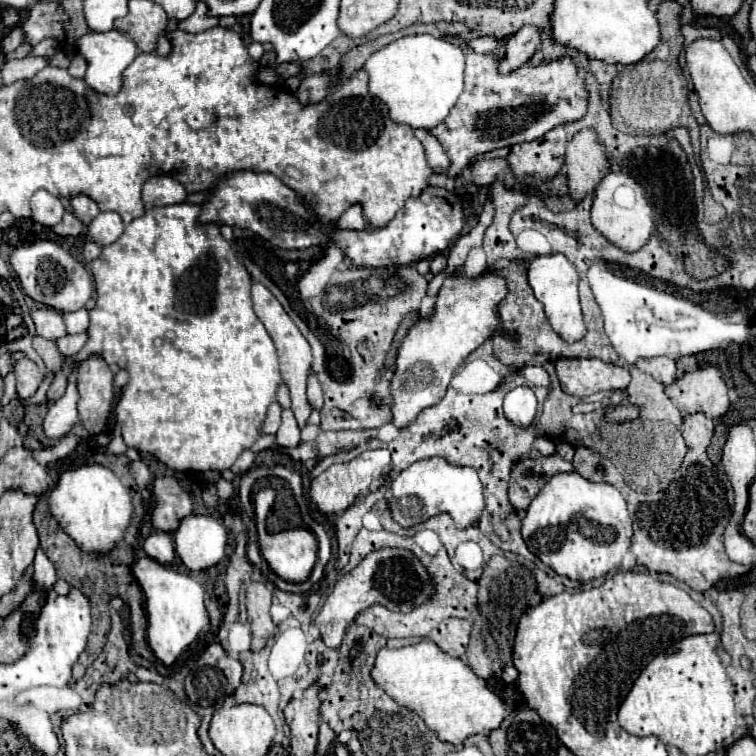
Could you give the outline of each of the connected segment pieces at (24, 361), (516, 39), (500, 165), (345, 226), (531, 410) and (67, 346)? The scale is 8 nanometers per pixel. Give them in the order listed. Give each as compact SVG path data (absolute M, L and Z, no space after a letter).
M20 358L14 366L14 374L16 374L16 382L18 382L18 386L16 386L18 398L26 400L26 398L34 396L38 386L42 384L42 374L40 374L38 366L28 358Z
M524 26L522 30L518 30L506 42L506 54L504 54L504 60L500 64L500 72L508 74L508 72L516 70L518 66L526 64L532 58L532 54L540 48L540 42L542 42L540 28Z
M492 158L492 160L478 160L472 166L472 176L478 186L488 186L492 184L502 172L506 170L506 160L502 158Z
M350 206L336 222L336 226L340 230L364 230L366 228L366 220L362 216L362 208L360 206Z
M526 386L510 390L504 398L504 414L516 426L530 426L536 416L536 395Z
M80 332L76 336L66 336L66 338L60 338L56 344L60 348L60 352L64 356L74 356L78 354L78 350L82 350L82 346L88 342L88 332Z

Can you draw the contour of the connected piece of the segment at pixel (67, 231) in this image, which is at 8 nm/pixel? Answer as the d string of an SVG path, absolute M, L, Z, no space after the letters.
M66 212L64 218L62 218L62 222L56 224L56 226L52 226L52 230L58 236L78 236L80 232L84 232L84 226L82 226L82 222L74 214Z

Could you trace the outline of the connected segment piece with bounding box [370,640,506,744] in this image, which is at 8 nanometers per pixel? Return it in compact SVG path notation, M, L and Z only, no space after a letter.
M430 640L398 650L382 648L370 674L390 698L418 714L426 728L448 744L460 744L470 734L490 734L506 716L506 706L486 686L486 680L478 678L464 660L448 656Z

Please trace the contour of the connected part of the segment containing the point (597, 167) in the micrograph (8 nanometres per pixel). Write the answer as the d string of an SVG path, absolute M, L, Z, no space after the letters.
M594 128L580 130L566 150L566 176L570 196L580 202L598 188L598 182L610 170L606 148L598 140Z

